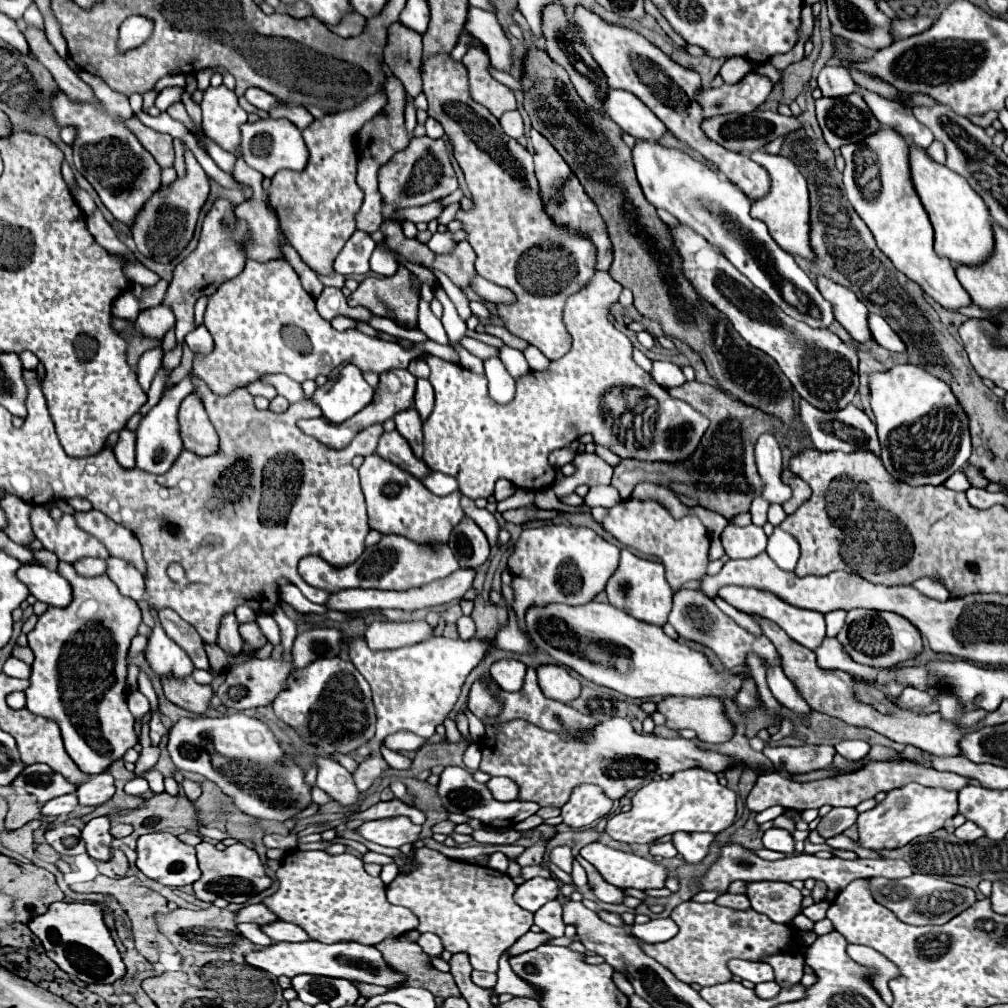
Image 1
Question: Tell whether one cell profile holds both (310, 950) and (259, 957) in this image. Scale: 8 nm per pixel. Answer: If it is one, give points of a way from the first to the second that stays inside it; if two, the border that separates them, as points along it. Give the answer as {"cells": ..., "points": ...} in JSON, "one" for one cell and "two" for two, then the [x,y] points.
{"cells":"one","points":[[267,955]]}

